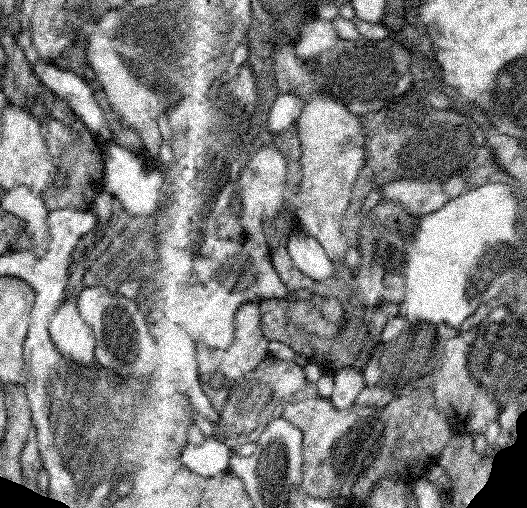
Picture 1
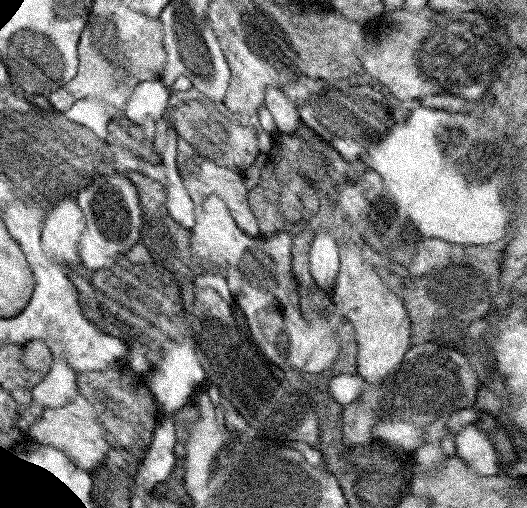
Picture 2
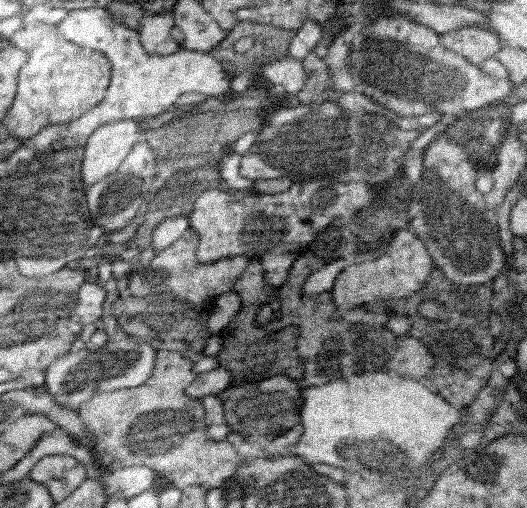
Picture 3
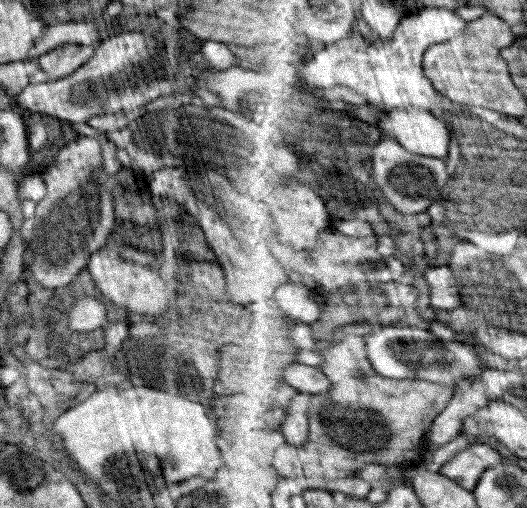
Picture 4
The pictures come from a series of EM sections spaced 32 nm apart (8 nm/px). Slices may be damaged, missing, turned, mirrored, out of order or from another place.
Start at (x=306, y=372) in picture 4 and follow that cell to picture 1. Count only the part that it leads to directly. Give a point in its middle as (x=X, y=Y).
(x=349, y=384)

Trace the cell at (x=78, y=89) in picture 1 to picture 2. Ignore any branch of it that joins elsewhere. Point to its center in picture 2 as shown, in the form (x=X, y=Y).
(x=159, y=461)

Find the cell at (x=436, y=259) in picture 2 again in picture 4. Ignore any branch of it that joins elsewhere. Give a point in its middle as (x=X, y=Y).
(x=90, y=368)

